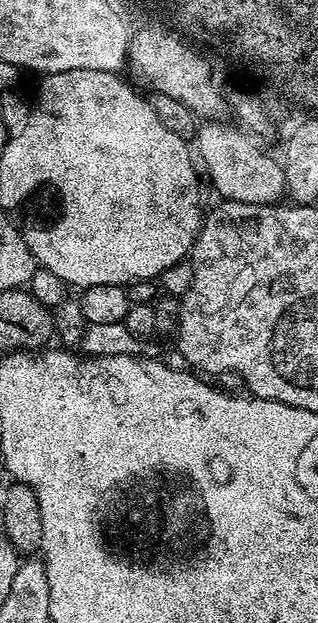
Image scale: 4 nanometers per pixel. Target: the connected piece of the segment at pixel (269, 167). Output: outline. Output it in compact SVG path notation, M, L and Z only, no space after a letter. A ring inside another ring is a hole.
M212 118L201 123L194 137L203 171L204 168L208 171L208 180L216 187L217 197L251 204L281 203L288 191L283 163L277 157L275 160L270 153L263 152L243 127L235 123L223 124L222 121L220 118Z

